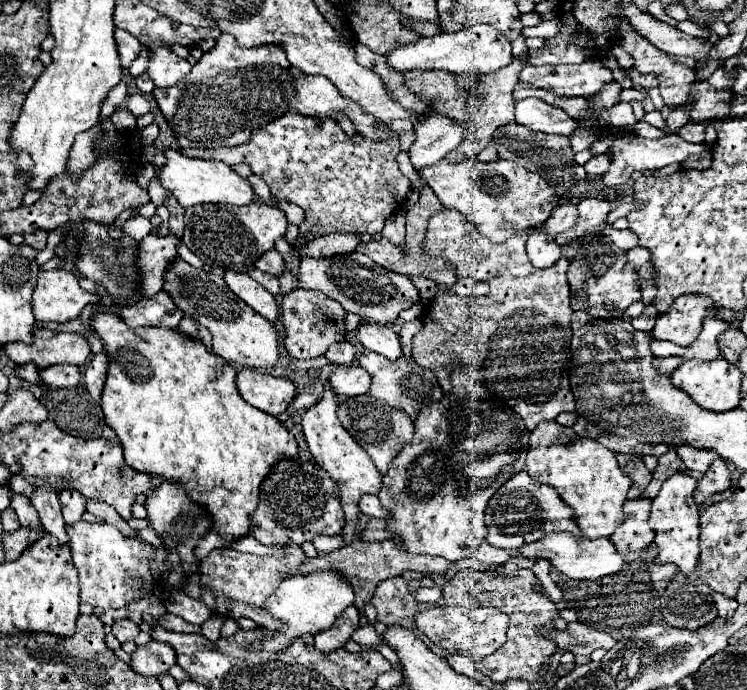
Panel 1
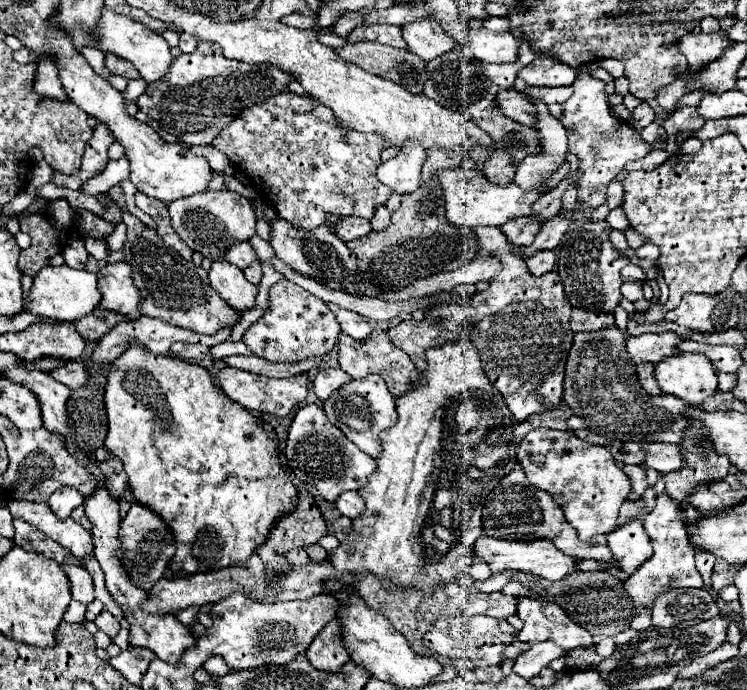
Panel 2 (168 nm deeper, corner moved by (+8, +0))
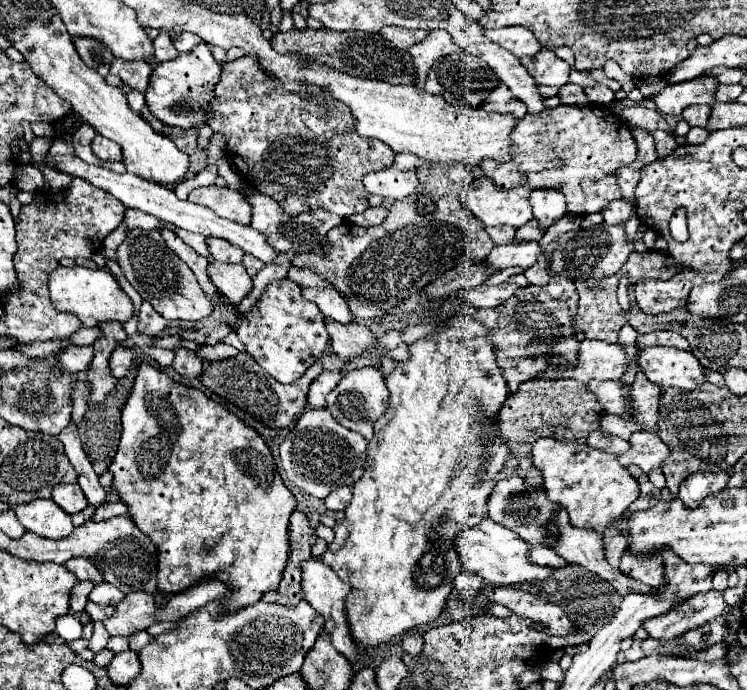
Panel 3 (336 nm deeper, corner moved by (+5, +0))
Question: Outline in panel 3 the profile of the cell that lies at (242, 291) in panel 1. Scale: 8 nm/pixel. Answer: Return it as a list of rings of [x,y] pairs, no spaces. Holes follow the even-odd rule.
[[[211,261],[209,263],[209,279],[213,285],[235,305],[239,303],[253,287],[251,277],[247,275],[243,265],[237,263],[221,263],[221,261]]]

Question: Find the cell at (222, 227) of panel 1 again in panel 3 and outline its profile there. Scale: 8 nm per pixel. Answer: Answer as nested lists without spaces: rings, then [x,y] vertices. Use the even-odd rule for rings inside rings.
[[[209,185],[209,187],[199,187],[193,189],[189,193],[189,201],[203,205],[207,209],[211,209],[215,215],[241,223],[241,225],[249,225],[251,223],[251,205],[249,201],[227,187],[217,187],[217,185]]]

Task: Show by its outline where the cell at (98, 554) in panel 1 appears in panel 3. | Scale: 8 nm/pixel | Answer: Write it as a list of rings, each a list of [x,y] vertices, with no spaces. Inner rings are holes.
[[[35,499],[27,505],[17,505],[15,515],[27,531],[45,539],[65,539],[75,529],[71,515],[63,513],[63,509],[51,499]]]

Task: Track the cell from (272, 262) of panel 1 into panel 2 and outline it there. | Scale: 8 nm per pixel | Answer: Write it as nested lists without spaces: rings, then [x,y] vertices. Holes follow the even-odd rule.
[[[236,243],[236,245],[228,247],[228,253],[224,253],[224,259],[228,263],[234,263],[236,267],[244,269],[256,259],[256,253],[254,253],[254,249],[248,243]]]

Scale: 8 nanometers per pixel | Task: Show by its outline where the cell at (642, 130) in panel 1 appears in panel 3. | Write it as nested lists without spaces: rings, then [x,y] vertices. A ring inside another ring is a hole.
[[[655,131],[653,137],[655,137],[655,147],[657,147],[659,157],[667,157],[667,155],[671,155],[679,147],[669,131]]]

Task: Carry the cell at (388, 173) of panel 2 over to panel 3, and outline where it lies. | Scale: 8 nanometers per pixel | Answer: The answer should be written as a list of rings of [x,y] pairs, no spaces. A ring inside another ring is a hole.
[[[389,167],[389,169],[375,171],[363,177],[363,185],[373,195],[381,195],[389,201],[397,201],[411,195],[417,189],[419,179],[417,179],[415,169],[397,171],[395,167]]]

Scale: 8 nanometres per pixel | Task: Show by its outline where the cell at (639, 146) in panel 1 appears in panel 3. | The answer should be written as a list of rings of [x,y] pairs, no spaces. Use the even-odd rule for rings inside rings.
[[[557,105],[545,109],[543,117],[525,115],[511,133],[511,161],[481,161],[483,175],[491,177],[497,189],[513,187],[557,187],[563,191],[567,211],[577,215],[601,213],[611,201],[621,199],[615,171],[637,159],[637,143],[631,129],[613,113],[597,105]]]

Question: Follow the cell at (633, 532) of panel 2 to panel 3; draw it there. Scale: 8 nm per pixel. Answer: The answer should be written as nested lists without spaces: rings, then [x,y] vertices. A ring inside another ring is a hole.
[[[625,549],[619,561],[619,569],[629,577],[651,587],[663,581],[663,559],[659,557],[659,553],[653,553],[649,557],[637,557],[635,553]]]

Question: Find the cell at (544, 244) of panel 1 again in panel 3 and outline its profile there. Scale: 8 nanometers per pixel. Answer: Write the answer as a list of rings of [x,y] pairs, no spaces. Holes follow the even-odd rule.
[[[539,255],[539,259],[535,261],[535,265],[529,267],[523,275],[533,285],[547,285],[547,281],[549,281],[547,269],[549,269],[549,257],[547,255]]]

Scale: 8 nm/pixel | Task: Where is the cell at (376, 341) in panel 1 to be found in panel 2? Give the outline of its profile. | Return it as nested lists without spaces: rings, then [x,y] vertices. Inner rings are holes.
[[[330,303],[328,307],[330,307],[330,311],[336,315],[336,321],[340,323],[342,333],[346,333],[346,335],[350,335],[350,337],[354,337],[354,339],[358,339],[358,341],[364,341],[366,337],[370,337],[372,325],[366,323],[358,313],[346,311],[346,309],[342,309],[342,307],[334,305],[334,303]]]

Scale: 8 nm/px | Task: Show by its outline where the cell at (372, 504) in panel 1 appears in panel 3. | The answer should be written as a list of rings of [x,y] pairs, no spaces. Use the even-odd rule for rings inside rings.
[[[339,487],[331,491],[323,501],[325,501],[325,507],[331,511],[345,511],[347,505],[351,503],[351,487]]]

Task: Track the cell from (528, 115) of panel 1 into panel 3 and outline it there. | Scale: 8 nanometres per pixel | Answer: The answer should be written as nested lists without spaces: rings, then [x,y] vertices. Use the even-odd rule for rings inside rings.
[[[503,83],[489,93],[489,97],[483,101],[481,107],[483,107],[485,111],[489,111],[489,113],[491,113],[491,111],[511,113],[515,119],[521,119],[521,117],[525,115],[525,105],[523,105],[519,99],[515,99]]]

